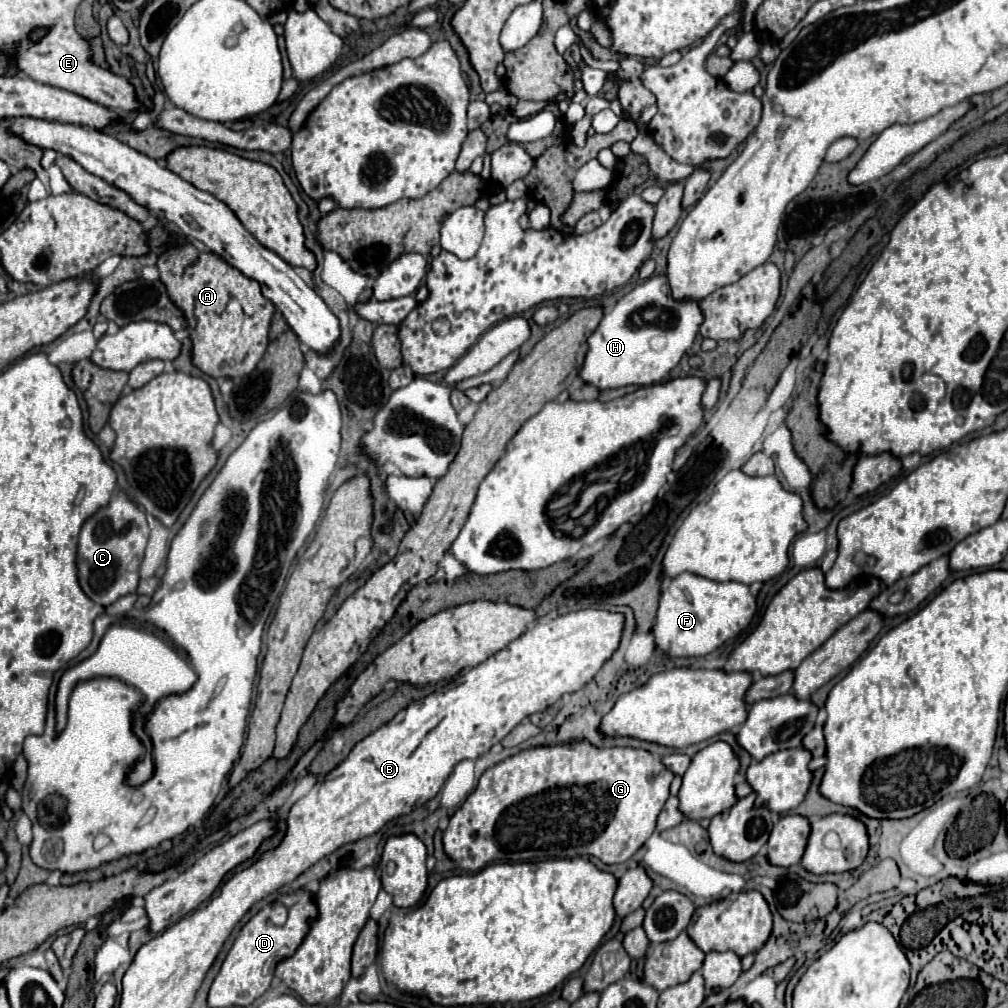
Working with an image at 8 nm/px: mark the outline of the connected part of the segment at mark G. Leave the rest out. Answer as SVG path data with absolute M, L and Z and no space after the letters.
M578 741L572 745L556 745L556 747L536 747L536 749L526 749L520 751L514 757L508 757L504 761L500 761L498 765L486 769L482 773L482 777L478 779L476 789L466 797L466 801L460 805L460 809L450 817L450 823L444 831L444 853L456 861L462 869L466 871L480 871L484 865L496 863L496 861L510 861L510 863L520 863L520 861L536 861L536 859L556 859L556 857L584 857L584 855L592 855L598 857L602 863L606 865L614 865L614 863L624 863L628 861L640 847L642 843L646 843L646 839L652 835L654 827L656 827L656 817L660 813L660 809L664 807L666 799L670 797L668 789L672 783L674 775L670 775L670 771L666 771L666 767L662 767L662 763L648 751L644 749L632 749L632 747L608 747L608 749L596 749L592 747L588 741Z

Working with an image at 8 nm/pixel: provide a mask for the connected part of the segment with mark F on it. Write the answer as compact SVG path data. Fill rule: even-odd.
M682 573L678 577L670 579L670 585L662 593L658 617L652 627L654 637L656 637L656 647L672 657L700 657L700 655L712 653L724 641L745 631L753 621L754 613L757 613L756 598L750 593L748 585L734 583L734 581L716 583L712 579L706 579L706 577L700 577L694 573Z

